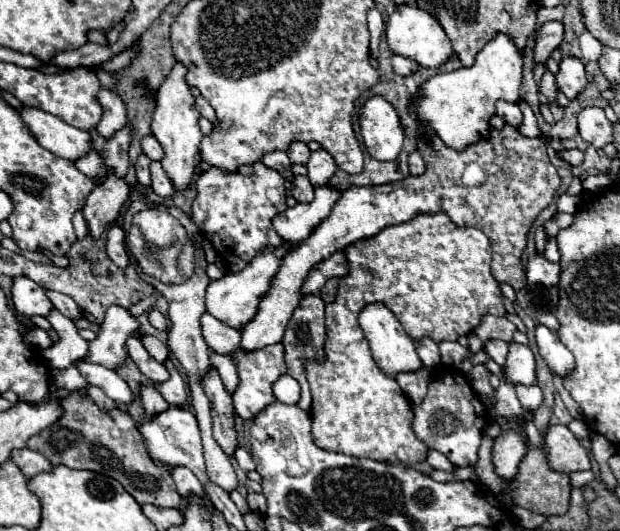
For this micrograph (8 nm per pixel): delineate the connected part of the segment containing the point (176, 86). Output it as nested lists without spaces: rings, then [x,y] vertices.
[[[175,62],[175,66],[171,68],[169,76],[163,80],[161,88],[157,90],[155,96],[155,114],[153,114],[153,136],[159,140],[159,144],[163,146],[163,160],[161,166],[167,172],[167,176],[171,178],[175,190],[183,190],[191,178],[193,178],[193,170],[197,166],[197,156],[199,156],[199,144],[201,144],[201,130],[199,130],[199,112],[195,108],[195,98],[191,94],[191,86],[185,80],[185,72],[187,68],[181,62]]]

